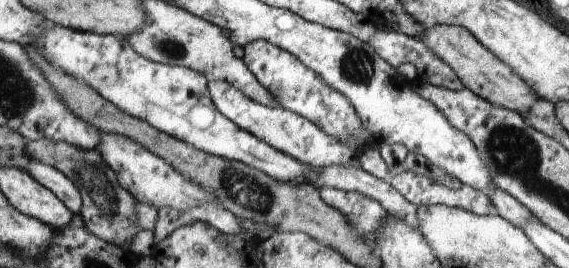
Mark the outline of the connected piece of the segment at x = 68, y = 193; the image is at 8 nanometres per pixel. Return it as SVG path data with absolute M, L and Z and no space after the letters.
M36 161L24 169L32 178L55 194L74 216L82 212L83 196L79 187L63 171L46 163Z

